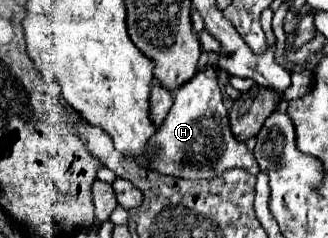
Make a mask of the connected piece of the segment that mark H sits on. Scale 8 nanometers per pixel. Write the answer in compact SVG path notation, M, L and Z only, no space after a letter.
M205 65L201 71L195 73L195 77L191 77L191 81L183 83L175 91L175 103L151 141L155 141L155 149L151 149L149 153L149 167L173 177L211 179L219 177L219 173L231 167L247 169L253 175L261 171L247 145L239 143L229 129L227 109L217 83L215 65Z

